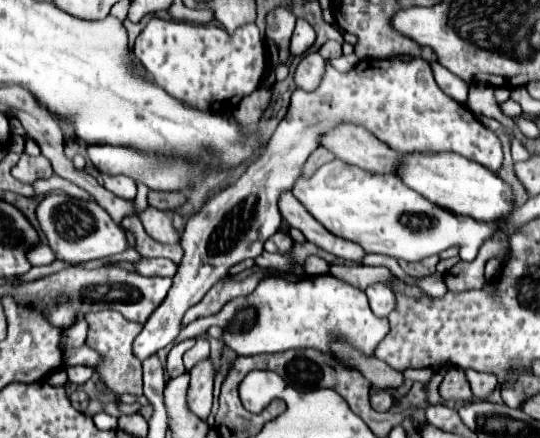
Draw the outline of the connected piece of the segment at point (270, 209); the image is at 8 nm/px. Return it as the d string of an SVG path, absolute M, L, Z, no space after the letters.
M399 57L385 61L363 59L349 73L339 73L327 65L325 77L313 93L301 89L293 93L287 115L275 129L263 155L233 187L209 197L201 211L187 219L181 237L185 255L173 277L173 287L135 339L133 351L139 359L149 357L175 341L185 311L199 303L203 295L227 275L231 265L263 253L265 241L275 235L281 225L279 195L295 185L307 157L319 147L319 137L335 123L361 125L399 153L453 151L491 171L497 171L503 163L497 135L487 129L469 107L457 103L437 87L427 61L403 61Z

